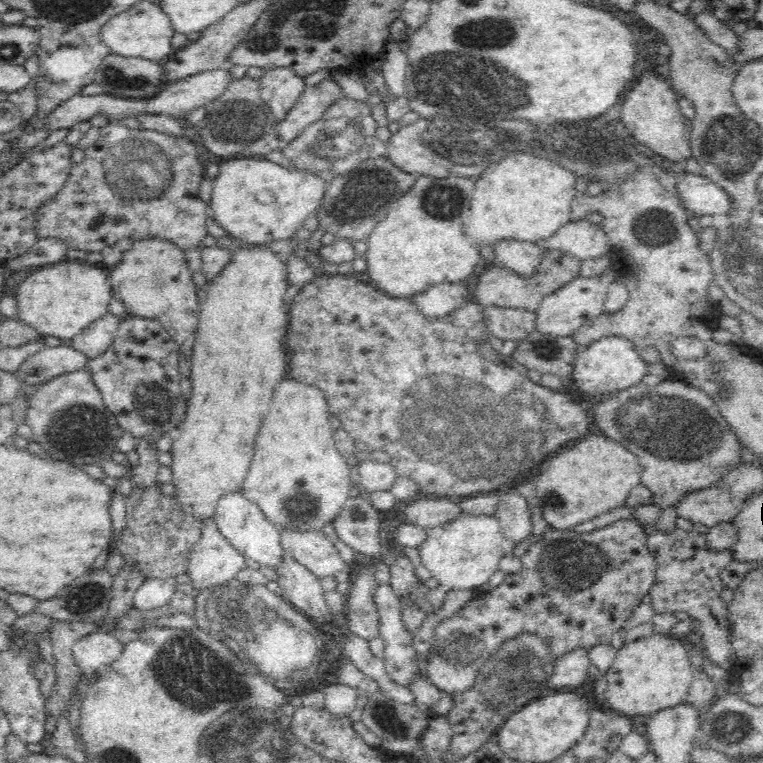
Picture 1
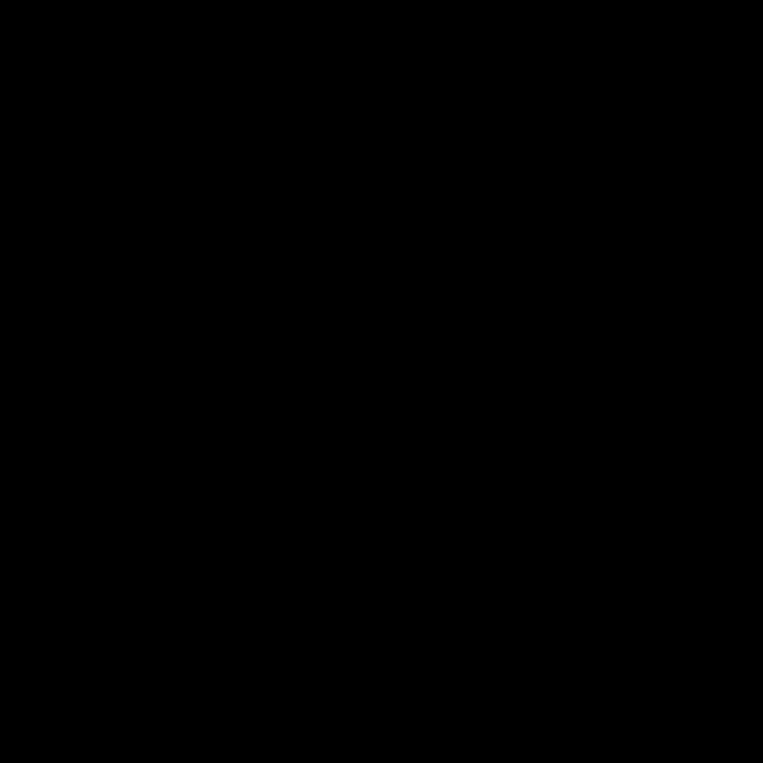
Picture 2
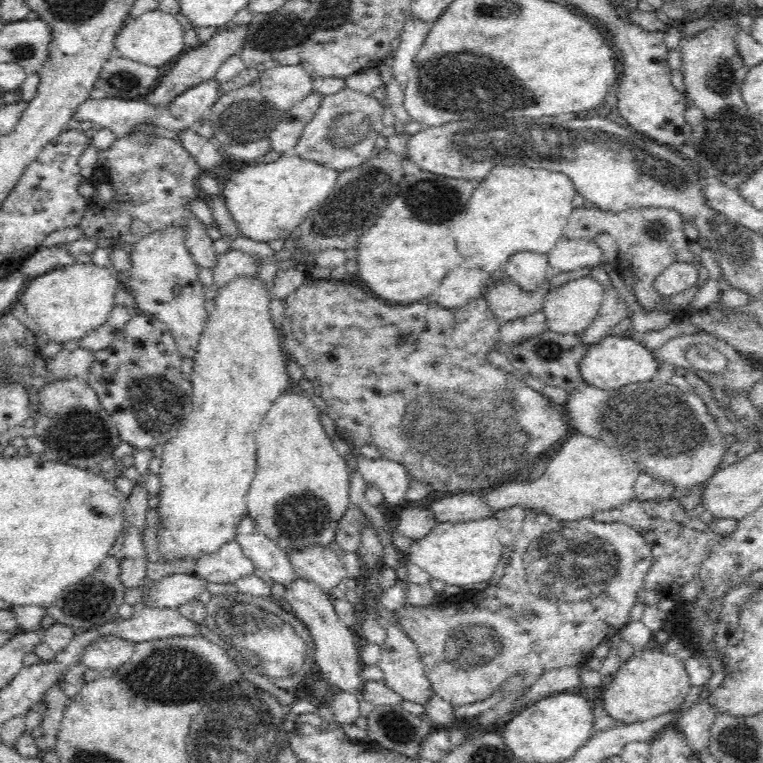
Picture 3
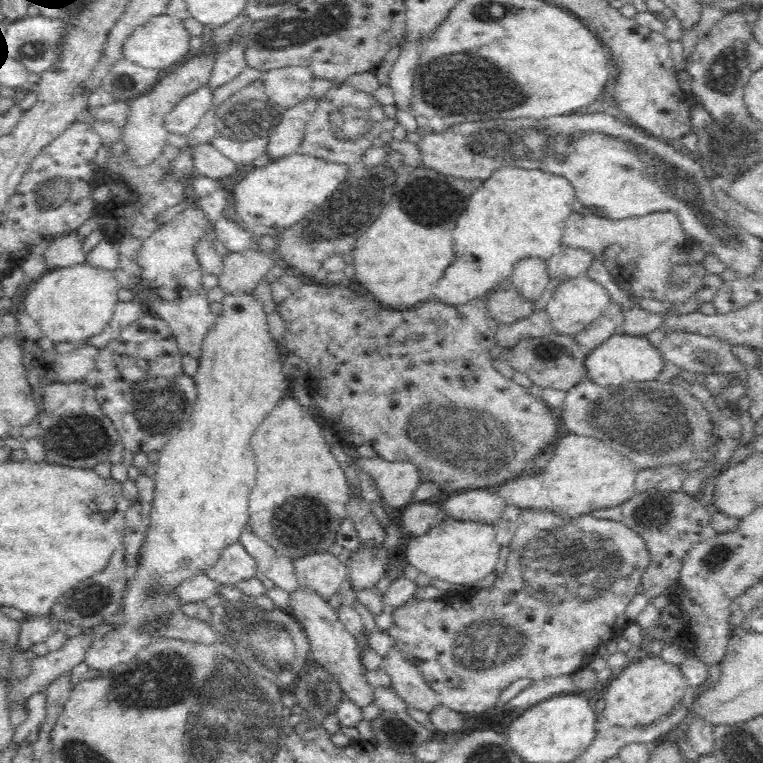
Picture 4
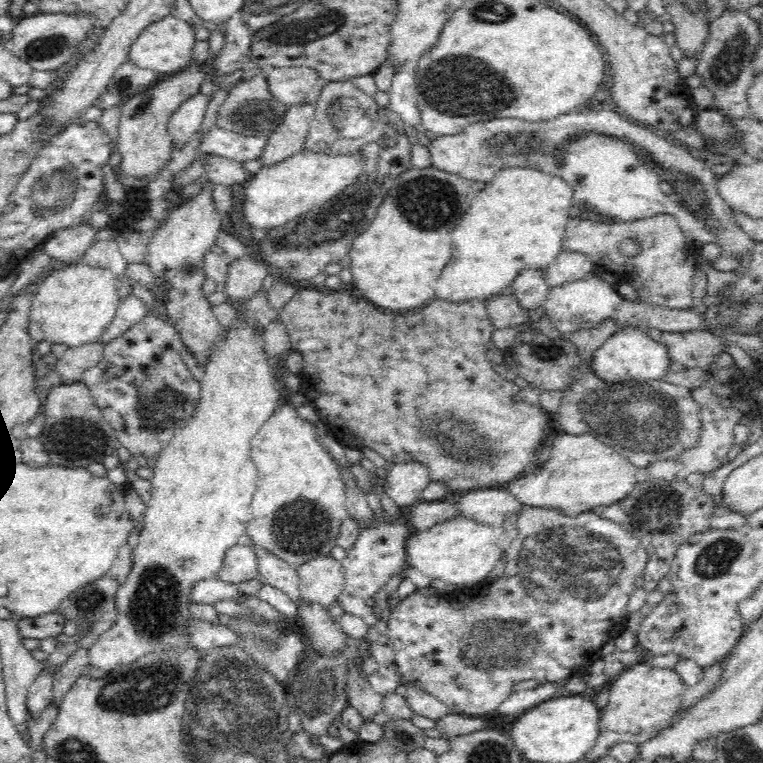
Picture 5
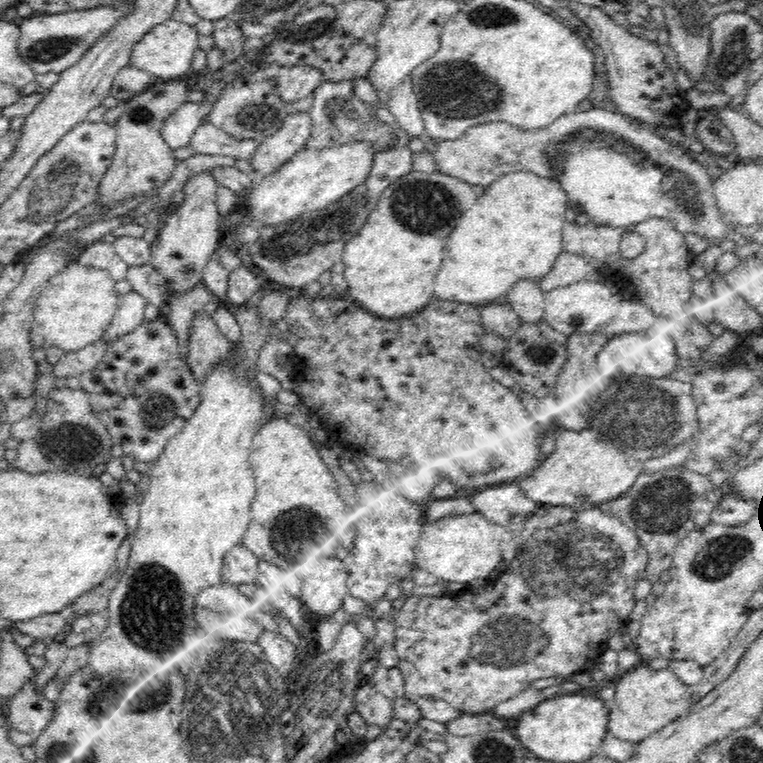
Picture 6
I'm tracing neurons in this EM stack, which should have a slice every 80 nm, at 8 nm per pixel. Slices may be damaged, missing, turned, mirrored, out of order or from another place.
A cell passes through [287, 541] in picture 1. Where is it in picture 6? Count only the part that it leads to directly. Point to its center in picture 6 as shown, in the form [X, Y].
[324, 590]

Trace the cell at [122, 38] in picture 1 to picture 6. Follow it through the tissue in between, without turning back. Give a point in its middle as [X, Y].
[168, 53]

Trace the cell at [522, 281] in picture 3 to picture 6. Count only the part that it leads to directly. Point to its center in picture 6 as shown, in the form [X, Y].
[528, 301]

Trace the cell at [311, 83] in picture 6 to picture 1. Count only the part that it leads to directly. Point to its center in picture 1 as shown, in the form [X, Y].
[281, 88]

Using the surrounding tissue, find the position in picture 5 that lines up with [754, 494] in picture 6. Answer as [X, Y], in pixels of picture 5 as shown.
[751, 496]

